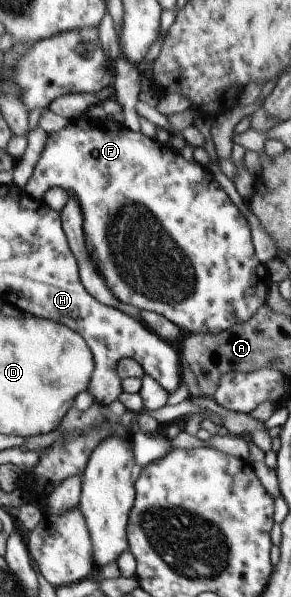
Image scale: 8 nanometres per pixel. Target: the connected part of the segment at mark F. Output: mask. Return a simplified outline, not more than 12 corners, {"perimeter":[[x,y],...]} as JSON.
{"perimeter":[[108,117],[22,190],[119,302],[216,335],[271,282],[208,168]]}

